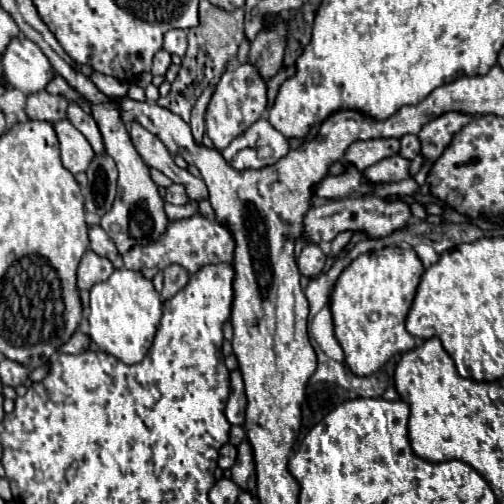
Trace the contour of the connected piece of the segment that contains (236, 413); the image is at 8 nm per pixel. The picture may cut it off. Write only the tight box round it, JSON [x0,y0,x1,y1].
[225,369,247,427]

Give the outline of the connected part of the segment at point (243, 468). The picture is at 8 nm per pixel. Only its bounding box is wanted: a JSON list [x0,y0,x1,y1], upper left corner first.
[231,441,257,493]

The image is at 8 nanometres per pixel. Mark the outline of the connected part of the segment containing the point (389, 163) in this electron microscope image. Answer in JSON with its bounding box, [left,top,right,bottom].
[363,155,409,185]

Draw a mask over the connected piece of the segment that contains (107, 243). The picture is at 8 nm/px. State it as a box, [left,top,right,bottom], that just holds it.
[89,225,117,259]

